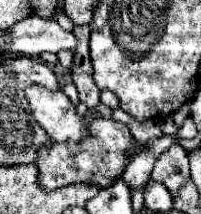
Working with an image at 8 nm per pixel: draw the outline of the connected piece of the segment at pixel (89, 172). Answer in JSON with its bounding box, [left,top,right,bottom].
[35,117,135,191]

